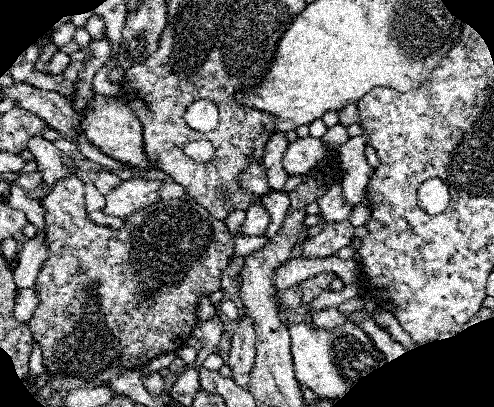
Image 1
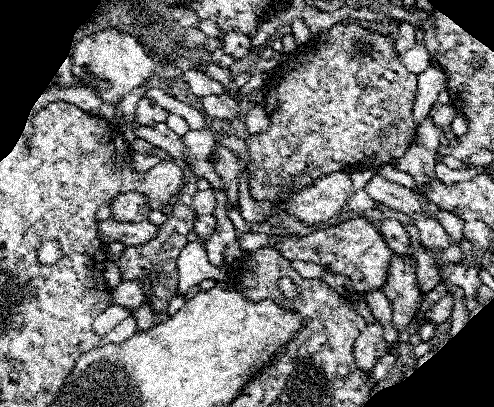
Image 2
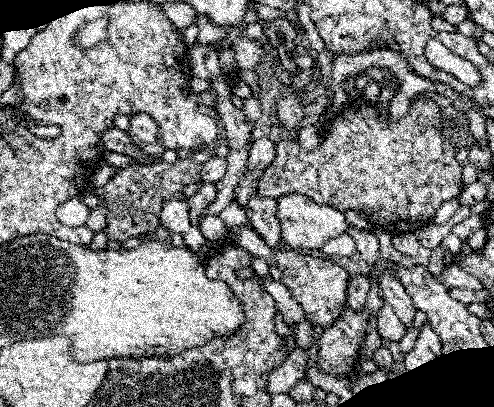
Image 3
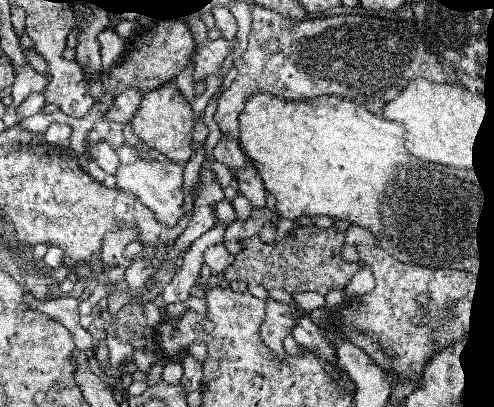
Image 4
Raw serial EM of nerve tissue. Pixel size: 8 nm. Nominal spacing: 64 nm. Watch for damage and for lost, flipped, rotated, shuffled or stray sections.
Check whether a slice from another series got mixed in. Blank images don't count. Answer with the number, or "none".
none

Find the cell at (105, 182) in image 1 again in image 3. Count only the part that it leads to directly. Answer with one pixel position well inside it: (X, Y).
(343, 244)

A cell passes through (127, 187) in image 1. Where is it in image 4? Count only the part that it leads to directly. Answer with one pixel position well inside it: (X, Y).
(158, 185)

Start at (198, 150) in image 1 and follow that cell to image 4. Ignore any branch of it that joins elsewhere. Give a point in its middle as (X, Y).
(165, 122)

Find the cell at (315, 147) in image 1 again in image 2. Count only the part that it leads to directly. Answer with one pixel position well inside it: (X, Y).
(192, 265)

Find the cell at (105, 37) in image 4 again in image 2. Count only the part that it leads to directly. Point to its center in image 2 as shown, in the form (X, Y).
(433, 236)

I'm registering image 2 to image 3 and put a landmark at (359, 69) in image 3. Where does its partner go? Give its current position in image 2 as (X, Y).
(267, 41)

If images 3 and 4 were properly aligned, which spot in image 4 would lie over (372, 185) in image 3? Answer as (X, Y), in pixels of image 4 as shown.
(75, 195)

